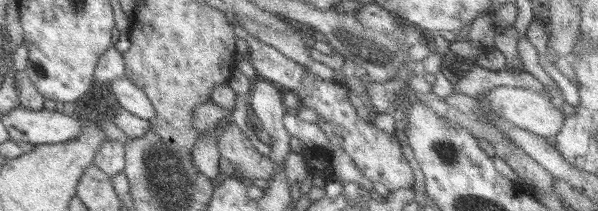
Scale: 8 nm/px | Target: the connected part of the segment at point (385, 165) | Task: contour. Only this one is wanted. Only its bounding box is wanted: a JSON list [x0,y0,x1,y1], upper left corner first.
[232,25,413,191]

